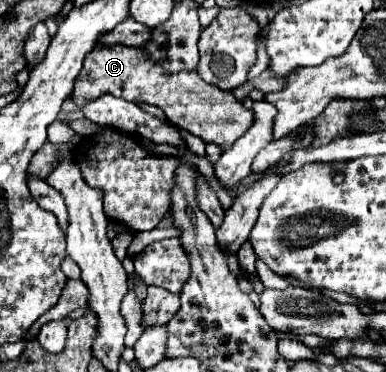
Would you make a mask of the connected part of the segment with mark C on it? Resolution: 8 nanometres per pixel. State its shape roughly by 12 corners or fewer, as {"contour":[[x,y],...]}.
{"contour":[[100,43],[70,99],[156,105],[230,149],[252,111],[196,71],[166,75],[144,49]]}

